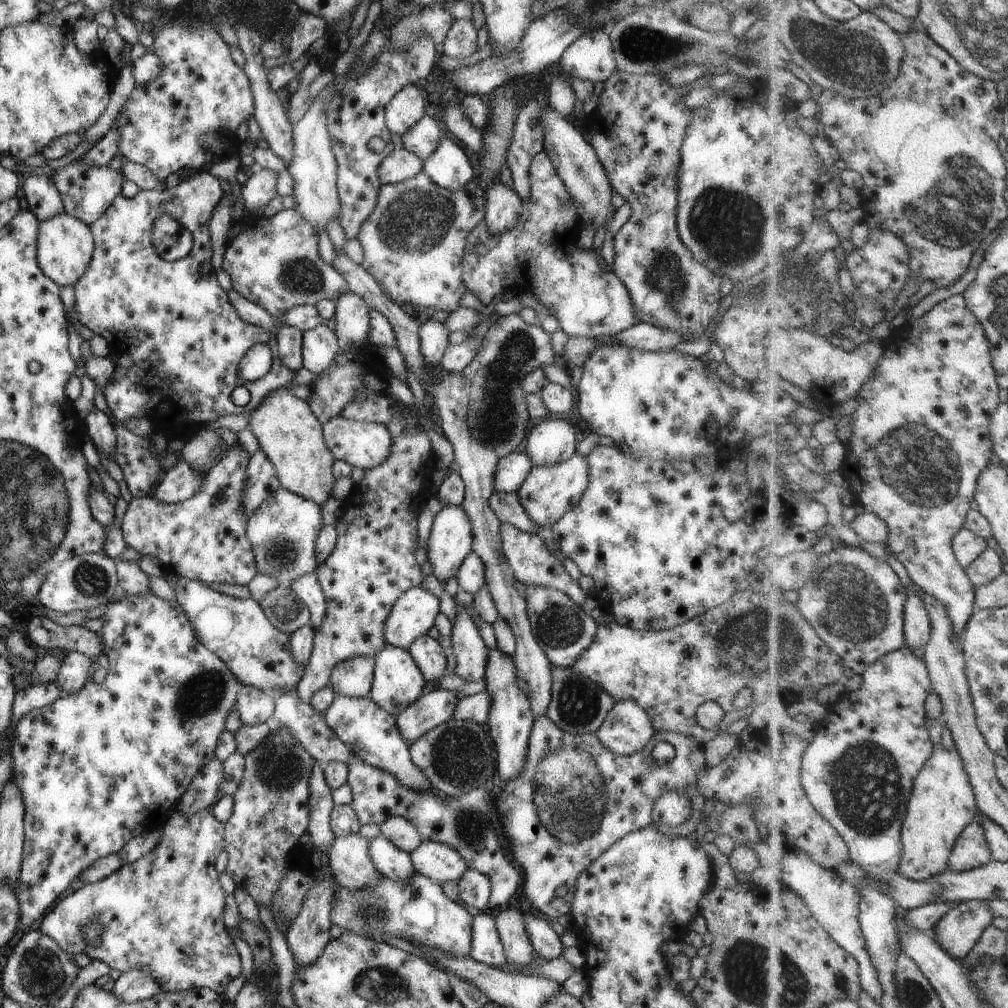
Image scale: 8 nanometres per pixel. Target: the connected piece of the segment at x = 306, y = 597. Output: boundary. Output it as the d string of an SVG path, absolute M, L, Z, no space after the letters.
M305 573L292 580L289 588L303 601L310 612L308 624L316 629L326 611L326 602L314 573Z

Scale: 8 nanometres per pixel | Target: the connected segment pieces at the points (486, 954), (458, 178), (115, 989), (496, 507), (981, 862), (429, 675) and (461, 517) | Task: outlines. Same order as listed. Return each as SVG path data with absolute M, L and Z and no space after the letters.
M481 910L471 921L471 940L468 954L473 960L490 967L501 967L506 962L499 938L494 913Z
M444 135L435 150L422 160L421 172L436 185L452 191L474 178L467 156L455 142L446 139Z
M129 969L114 981L111 992L121 1001L132 1003L149 998L159 990L159 985L151 975L137 969Z
M493 491L488 498L488 505L500 523L507 523L532 535L545 537L549 534L547 531L543 532L543 529L537 527L530 518L527 518L516 492L500 493Z
M975 821L970 822L958 838L950 856L950 868L959 872L967 872L985 866L994 860L989 846L975 846Z
M428 635L417 637L406 648L426 682L435 681L445 673L445 649Z
M445 505L439 509L432 520L428 536L428 547L421 553L424 566L440 584L454 578L461 562L471 552L471 525L460 506Z

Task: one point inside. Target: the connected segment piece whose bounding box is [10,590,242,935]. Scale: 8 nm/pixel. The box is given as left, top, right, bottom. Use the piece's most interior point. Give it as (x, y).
(96, 767)

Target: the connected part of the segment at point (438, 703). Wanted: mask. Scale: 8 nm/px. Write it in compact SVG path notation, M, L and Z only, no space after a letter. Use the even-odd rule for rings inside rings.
M436 689L421 694L395 716L397 730L407 746L434 726L451 718L457 699L451 691Z

